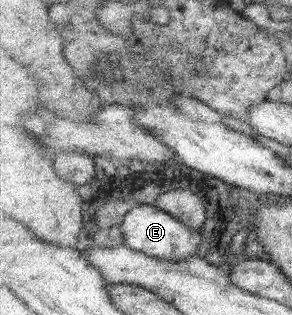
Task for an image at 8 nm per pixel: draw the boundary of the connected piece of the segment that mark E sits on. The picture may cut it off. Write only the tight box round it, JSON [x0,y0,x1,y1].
[122,203,204,260]

